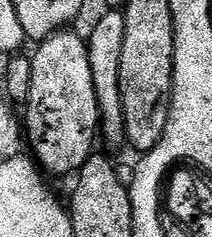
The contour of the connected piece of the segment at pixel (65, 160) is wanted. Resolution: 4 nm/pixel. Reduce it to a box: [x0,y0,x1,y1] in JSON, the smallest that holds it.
[24,31,99,177]

